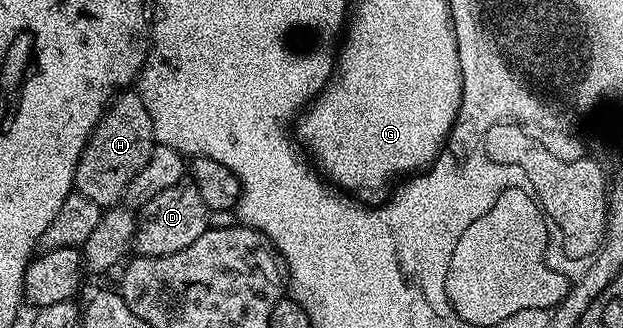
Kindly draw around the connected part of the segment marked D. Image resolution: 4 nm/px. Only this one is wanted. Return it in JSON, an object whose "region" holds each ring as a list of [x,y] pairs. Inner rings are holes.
{"region":[[[182,181],[163,189],[163,193],[151,197],[145,207],[140,208],[137,231],[133,235],[132,250],[138,256],[163,257],[187,249],[191,241],[199,241],[204,231],[211,226],[209,206],[199,197],[199,189],[191,181]]]}

